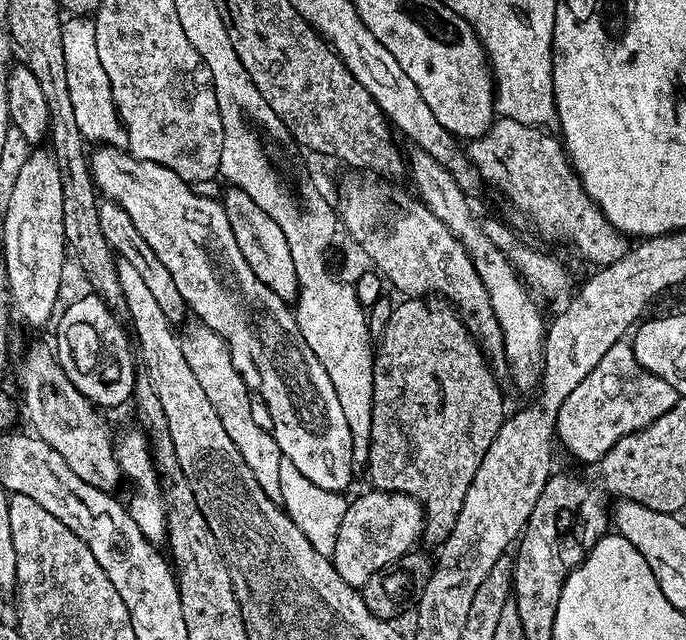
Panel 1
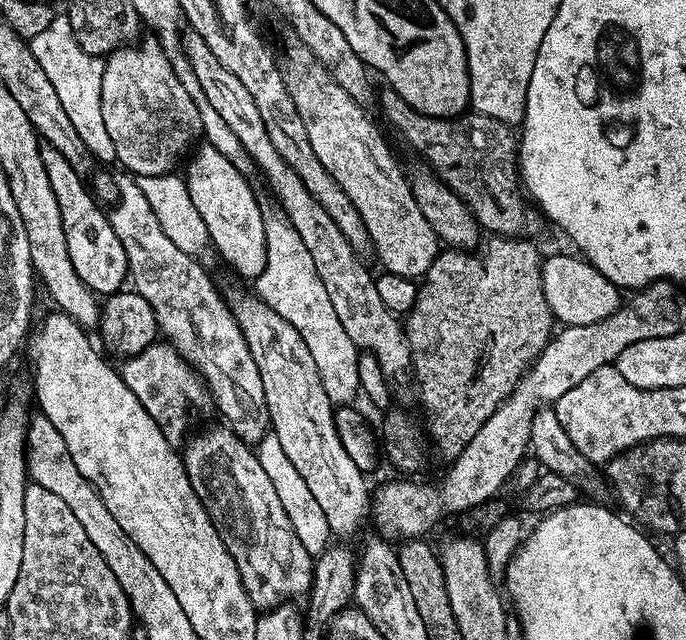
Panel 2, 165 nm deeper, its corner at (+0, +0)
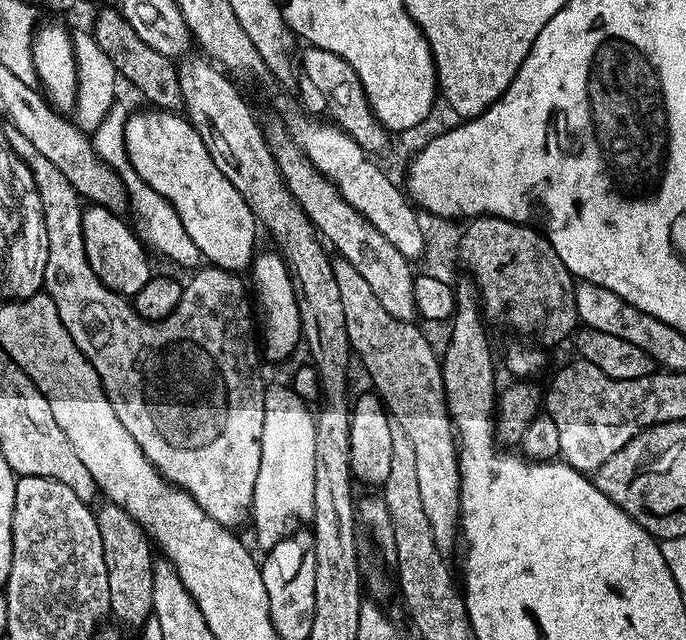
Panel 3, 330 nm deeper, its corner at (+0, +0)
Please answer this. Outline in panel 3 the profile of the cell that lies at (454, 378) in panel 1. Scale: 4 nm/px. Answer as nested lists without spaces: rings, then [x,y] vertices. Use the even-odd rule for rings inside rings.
[[[491,214],[473,219],[469,224],[472,225],[463,229],[458,260],[472,271],[468,272],[479,289],[483,315],[489,321],[501,320],[502,323],[509,324],[516,332],[533,332],[537,340],[535,343],[540,346],[560,344],[568,335],[569,339],[578,328],[577,281],[572,273],[566,270],[562,258],[558,258],[548,237],[535,227],[516,224],[513,220]]]

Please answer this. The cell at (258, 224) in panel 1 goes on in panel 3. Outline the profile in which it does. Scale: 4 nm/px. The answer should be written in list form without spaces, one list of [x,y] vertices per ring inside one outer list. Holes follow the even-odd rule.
[[[163,110],[147,111],[136,112],[123,121],[130,166],[150,190],[172,205],[178,218],[182,218],[182,226],[186,226],[186,234],[190,234],[190,242],[198,246],[209,265],[234,273],[239,273],[240,268],[247,269],[257,251],[256,228],[258,232],[258,221],[250,206],[230,186],[226,174],[214,166],[206,142],[202,142],[198,130],[194,130],[187,118]]]

